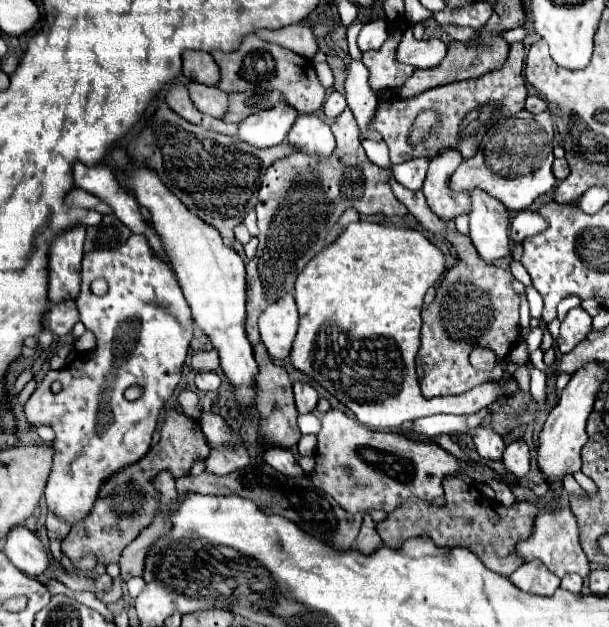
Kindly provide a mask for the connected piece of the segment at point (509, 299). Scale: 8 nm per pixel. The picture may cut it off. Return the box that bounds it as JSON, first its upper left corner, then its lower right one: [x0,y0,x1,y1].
[391,180,521,398]

